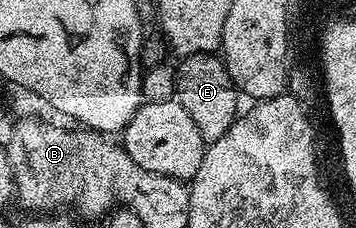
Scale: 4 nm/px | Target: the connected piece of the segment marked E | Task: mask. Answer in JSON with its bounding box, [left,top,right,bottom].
[175,52,239,145]

